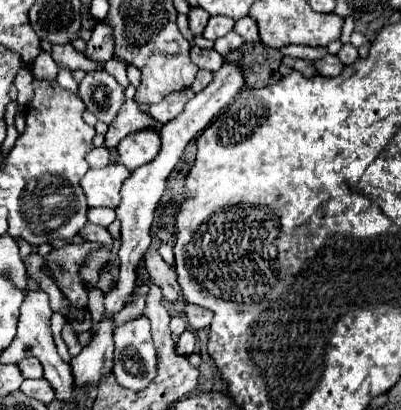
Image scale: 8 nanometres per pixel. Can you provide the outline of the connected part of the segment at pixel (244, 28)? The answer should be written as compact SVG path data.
M243 17L235 23L235 31L245 39L245 41L259 41L257 33L257 23L251 17Z

